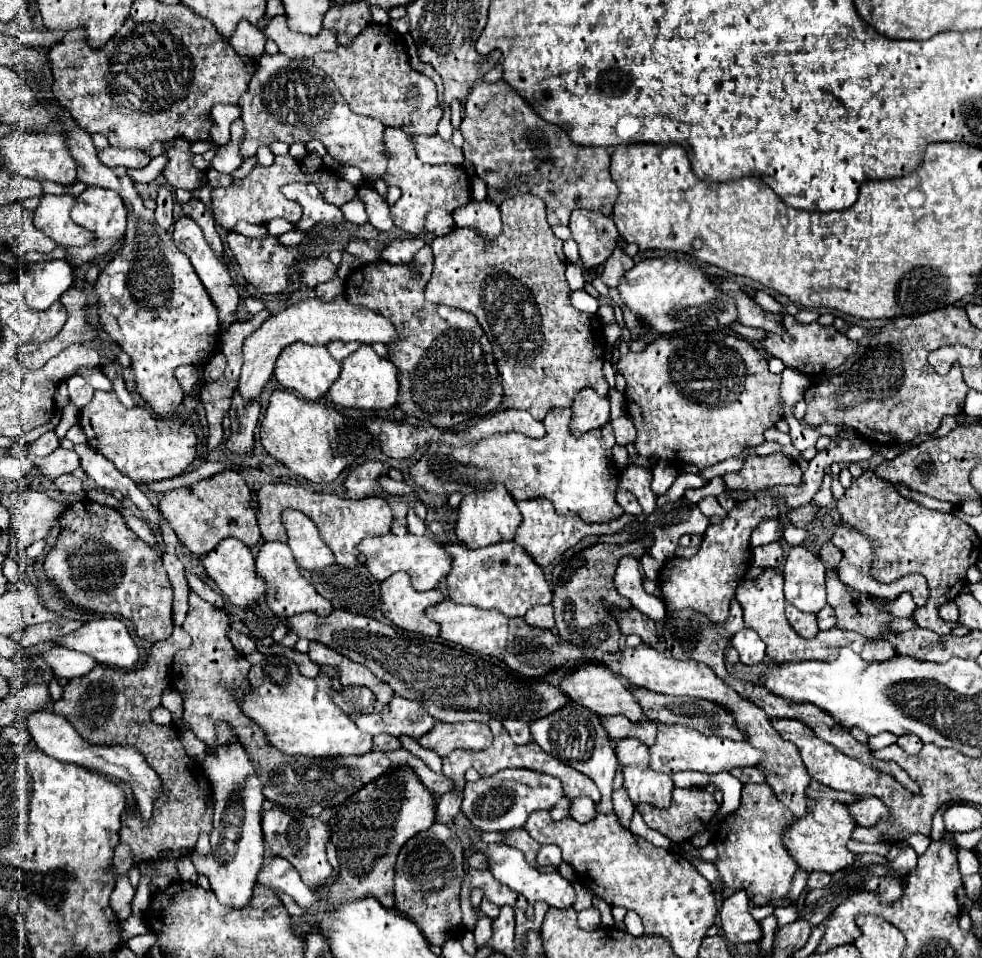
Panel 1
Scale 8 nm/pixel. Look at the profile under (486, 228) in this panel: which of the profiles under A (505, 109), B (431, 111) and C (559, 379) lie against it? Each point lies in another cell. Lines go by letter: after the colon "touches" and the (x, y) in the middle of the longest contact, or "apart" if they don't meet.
A: touches (493, 200)
B: apart
C: touches (480, 232)

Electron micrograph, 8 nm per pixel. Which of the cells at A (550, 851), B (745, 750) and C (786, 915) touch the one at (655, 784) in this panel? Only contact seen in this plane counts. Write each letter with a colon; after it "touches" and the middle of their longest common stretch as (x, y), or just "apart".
A: apart
B: touches (654, 768)
C: apart

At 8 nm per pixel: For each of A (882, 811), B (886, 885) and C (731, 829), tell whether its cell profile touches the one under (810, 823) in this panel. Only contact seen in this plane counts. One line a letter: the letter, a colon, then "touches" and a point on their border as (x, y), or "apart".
A: touches (852, 815)
B: touches (847, 866)
C: touches (787, 848)

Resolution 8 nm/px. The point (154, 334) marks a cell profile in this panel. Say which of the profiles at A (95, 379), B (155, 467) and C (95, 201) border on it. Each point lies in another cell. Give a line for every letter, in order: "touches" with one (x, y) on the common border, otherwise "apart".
A: apart
B: touches (160, 416)
C: touches (121, 200)

